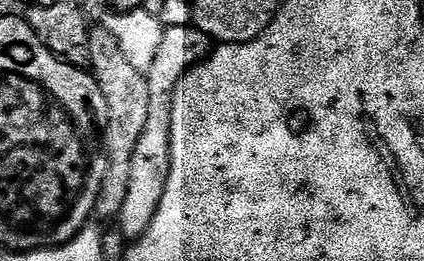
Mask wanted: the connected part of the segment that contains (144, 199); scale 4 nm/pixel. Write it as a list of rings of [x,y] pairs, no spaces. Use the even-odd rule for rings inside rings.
[[[190,23],[163,29],[157,58],[153,58],[153,66],[145,74],[149,82],[149,122],[145,124],[145,134],[141,134],[141,142],[137,142],[137,150],[133,156],[133,175],[129,180],[129,194],[125,194],[125,206],[121,208],[117,217],[117,225],[128,241],[138,240],[149,230],[170,180],[173,94],[181,78],[196,64],[206,60],[212,48],[211,37]]]

